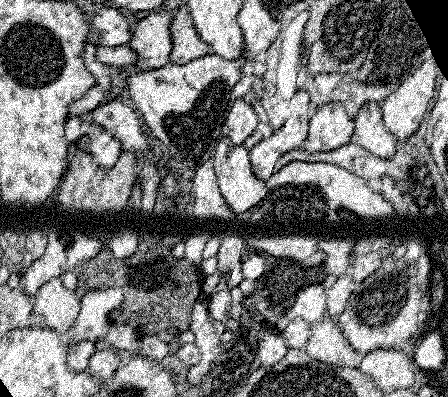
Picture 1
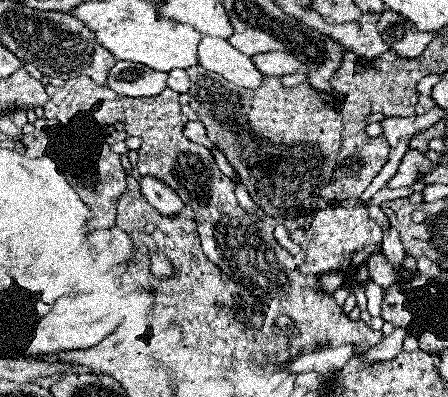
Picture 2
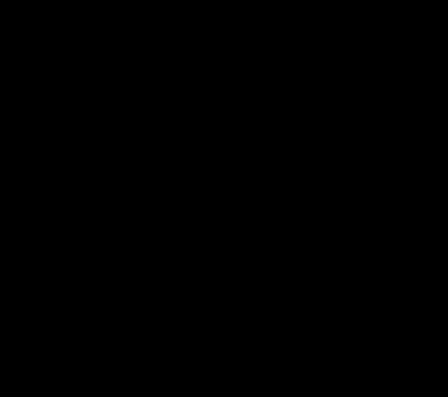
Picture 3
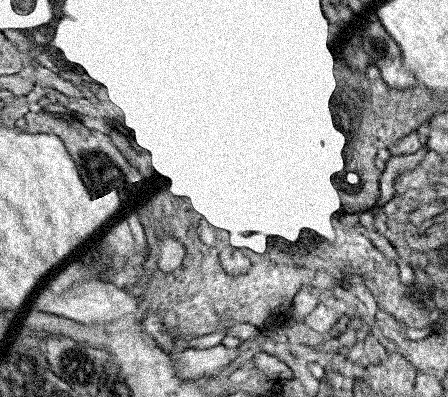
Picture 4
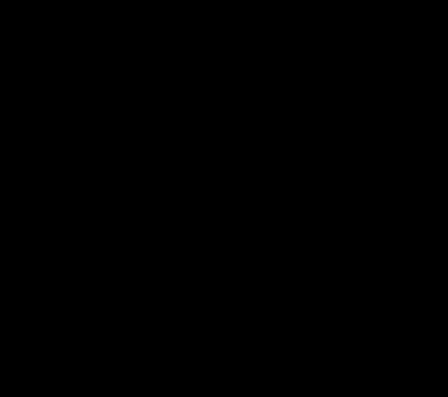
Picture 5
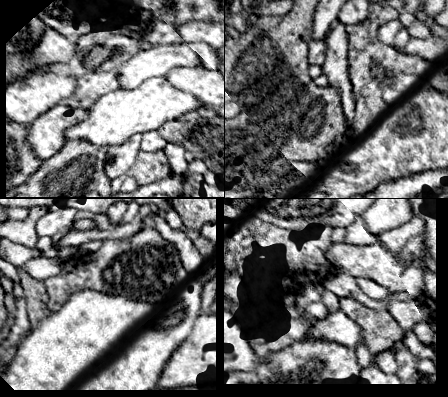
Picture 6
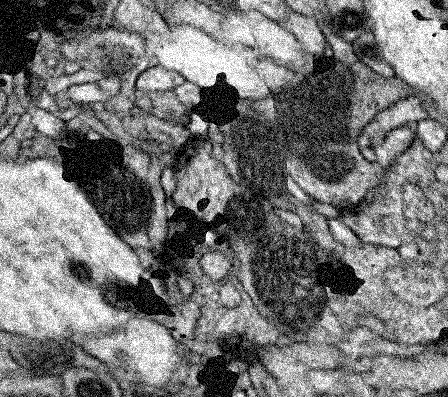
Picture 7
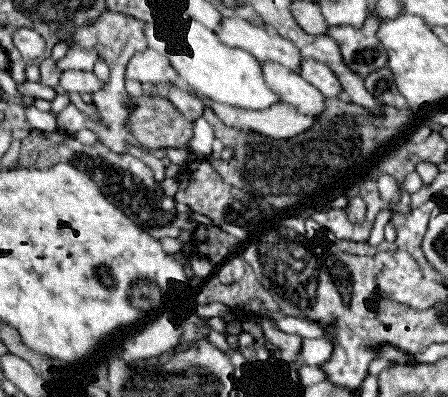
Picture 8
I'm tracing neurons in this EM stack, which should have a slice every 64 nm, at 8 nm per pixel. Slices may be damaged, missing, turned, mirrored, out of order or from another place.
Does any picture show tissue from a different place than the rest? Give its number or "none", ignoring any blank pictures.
1

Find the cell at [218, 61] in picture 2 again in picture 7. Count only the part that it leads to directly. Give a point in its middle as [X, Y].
[276, 41]

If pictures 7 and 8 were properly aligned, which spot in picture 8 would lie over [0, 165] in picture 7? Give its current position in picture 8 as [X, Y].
[21, 165]

